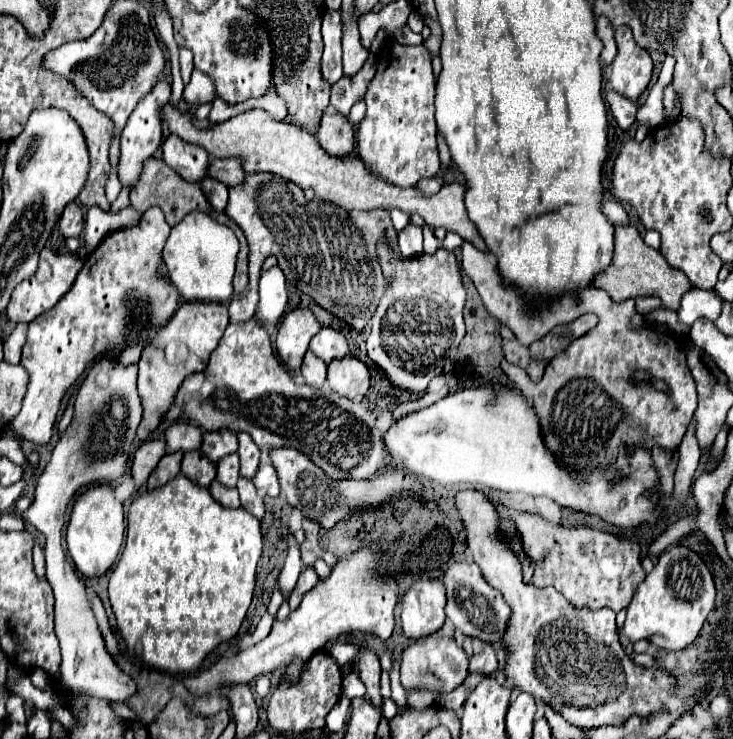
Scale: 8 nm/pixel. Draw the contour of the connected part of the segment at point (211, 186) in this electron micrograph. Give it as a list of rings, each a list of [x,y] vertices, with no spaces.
[[[203,178],[201,190],[207,196],[207,200],[215,212],[225,210],[225,206],[227,206],[227,186],[225,184],[221,184],[219,180],[213,180],[213,178]]]

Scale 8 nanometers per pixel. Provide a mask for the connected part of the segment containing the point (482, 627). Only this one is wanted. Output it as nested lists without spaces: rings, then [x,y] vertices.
[[[453,562],[449,570],[443,572],[443,584],[447,588],[445,614],[451,624],[465,636],[479,638],[481,642],[501,642],[501,632],[505,630],[505,620],[509,618],[509,606],[501,602],[501,592],[485,582],[477,564]]]

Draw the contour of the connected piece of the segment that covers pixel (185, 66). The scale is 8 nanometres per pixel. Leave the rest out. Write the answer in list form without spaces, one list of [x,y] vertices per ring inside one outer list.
[[[179,48],[179,62],[181,62],[181,76],[183,82],[189,82],[189,76],[193,72],[193,52],[189,48]]]

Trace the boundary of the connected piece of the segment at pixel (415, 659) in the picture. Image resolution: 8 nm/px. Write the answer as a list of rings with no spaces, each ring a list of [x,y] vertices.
[[[431,634],[427,638],[423,638],[423,640],[415,640],[411,646],[407,646],[403,650],[403,658],[401,658],[401,682],[403,682],[405,690],[409,690],[409,688],[429,688],[429,690],[433,690],[431,686],[425,686],[425,680],[423,680],[423,676],[431,672],[433,676],[437,676],[441,680],[441,692],[451,692],[451,690],[455,690],[465,680],[465,676],[467,676],[467,664],[469,664],[469,658],[463,652],[461,644],[457,644],[457,640],[453,640],[453,636]]]

